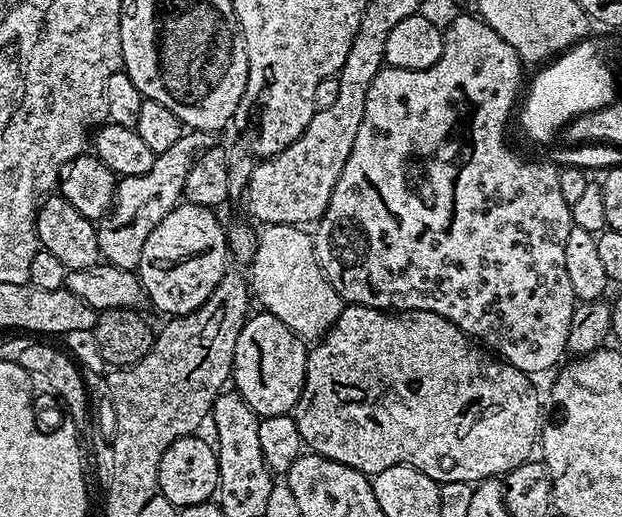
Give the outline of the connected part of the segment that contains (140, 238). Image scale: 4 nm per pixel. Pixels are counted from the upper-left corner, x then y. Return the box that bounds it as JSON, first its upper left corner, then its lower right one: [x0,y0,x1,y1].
[96,131,218,271]

